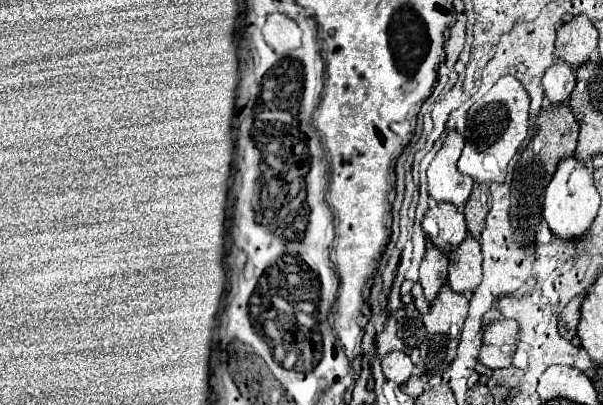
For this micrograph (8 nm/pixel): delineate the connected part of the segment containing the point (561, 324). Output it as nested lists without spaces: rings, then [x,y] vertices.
[[[585,293],[573,297],[567,307],[559,313],[559,319],[557,319],[557,329],[559,329],[559,335],[567,341],[571,341],[575,335],[577,335],[577,325],[579,325],[579,307],[585,299]]]

